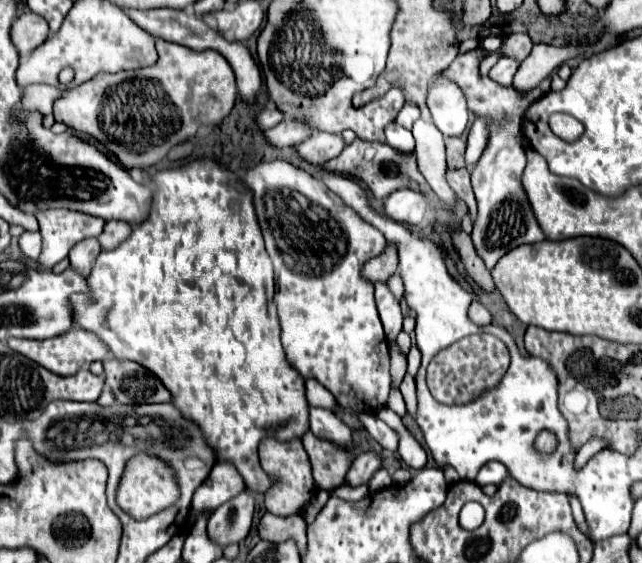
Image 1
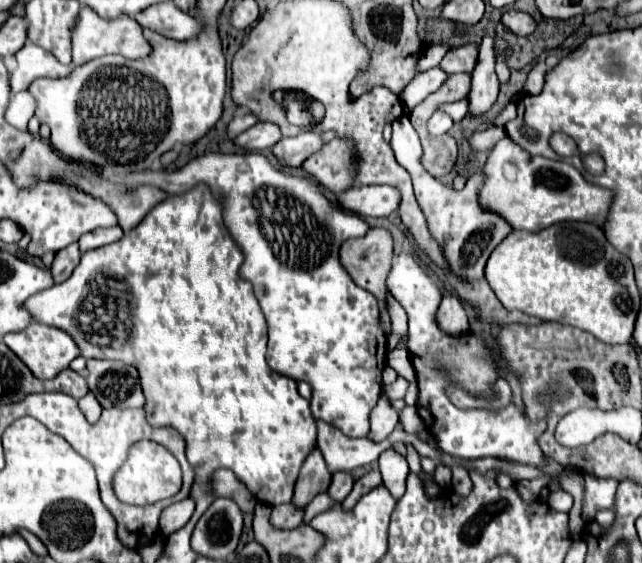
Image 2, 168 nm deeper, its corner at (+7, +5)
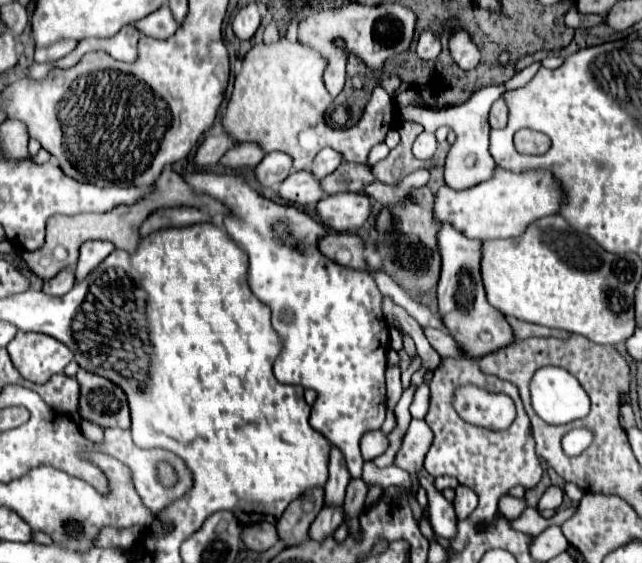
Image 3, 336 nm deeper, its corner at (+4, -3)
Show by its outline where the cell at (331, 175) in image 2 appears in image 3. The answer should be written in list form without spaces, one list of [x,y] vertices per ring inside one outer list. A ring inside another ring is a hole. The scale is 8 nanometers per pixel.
[[[296,170],[282,182],[280,196],[300,206],[316,206],[324,198],[324,190],[312,170]]]

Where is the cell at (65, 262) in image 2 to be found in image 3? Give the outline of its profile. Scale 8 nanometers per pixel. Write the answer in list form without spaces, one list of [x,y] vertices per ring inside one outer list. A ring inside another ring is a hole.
[[[66,266],[62,272],[58,272],[52,280],[44,282],[44,292],[52,294],[52,296],[64,296],[66,292],[72,290],[74,286],[74,266]]]

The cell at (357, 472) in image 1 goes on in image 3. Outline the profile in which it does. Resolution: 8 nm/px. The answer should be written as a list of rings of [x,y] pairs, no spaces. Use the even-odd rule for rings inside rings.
[[[324,506],[322,512],[316,516],[314,524],[310,526],[310,538],[324,540],[330,536],[340,524],[344,522],[344,508],[342,506]]]

